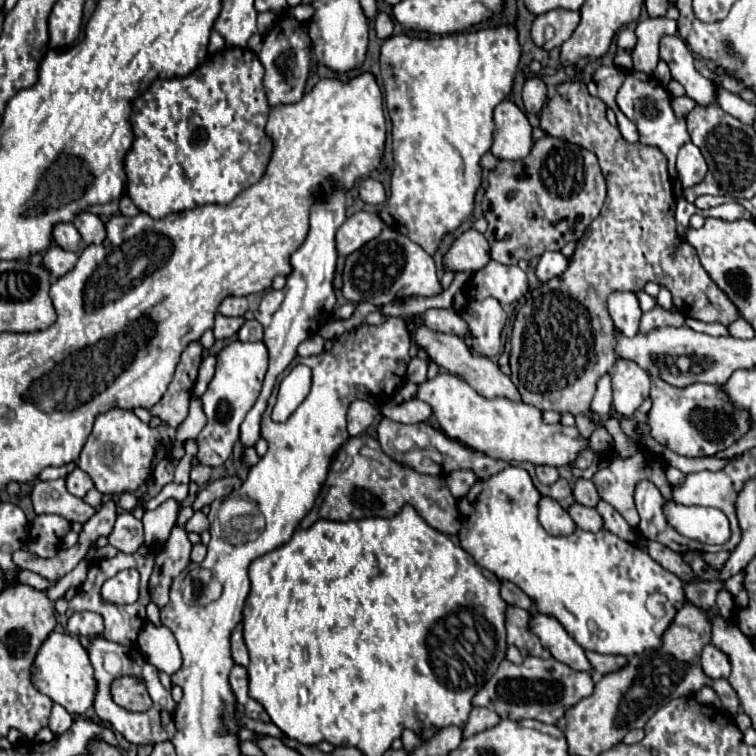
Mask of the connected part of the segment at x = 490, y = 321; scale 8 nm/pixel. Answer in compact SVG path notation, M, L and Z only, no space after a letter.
M485 298L483 302L469 302L459 314L471 328L467 346L489 358L497 356L501 350L501 330L507 322L501 304L495 302L495 298Z

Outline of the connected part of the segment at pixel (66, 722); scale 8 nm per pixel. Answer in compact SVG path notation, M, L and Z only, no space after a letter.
M53 704L53 710L51 710L51 718L49 718L49 728L55 736L67 732L71 728L71 714L59 706L59 704Z

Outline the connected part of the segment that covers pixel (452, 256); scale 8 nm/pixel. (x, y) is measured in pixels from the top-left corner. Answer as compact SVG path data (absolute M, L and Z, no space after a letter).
M477 230L463 232L449 252L443 258L445 268L449 270L463 270L463 272L477 272L491 260L489 254L489 242L487 238Z

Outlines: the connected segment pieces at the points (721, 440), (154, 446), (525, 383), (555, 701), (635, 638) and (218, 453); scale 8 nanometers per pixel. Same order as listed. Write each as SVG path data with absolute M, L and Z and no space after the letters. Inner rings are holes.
M653 376L651 400L653 408L649 412L649 426L653 438L685 458L715 456L727 446L739 442L739 438L751 430L751 414L741 406L735 406L727 398L727 390L723 390L723 386L691 384L687 388L675 388Z
M111 408L105 414L99 414L95 418L95 426L93 432L89 434L83 452L79 456L77 466L81 470L85 470L91 480L95 482L95 488L105 494L105 496L117 496L123 492L135 492L137 488L141 488L143 484L147 484L147 480L151 480L153 476L153 456L157 454L157 450L161 446L169 446L175 440L175 428L161 424L161 426L149 426L147 422L141 422L133 410L123 410L123 408Z
M567 80L557 86L555 96L541 112L541 128L547 134L561 136L597 154L599 166L607 180L607 202L599 218L587 228L585 236L577 242L577 250L565 274L555 278L559 286L549 286L549 282L545 282L541 288L531 292L533 302L527 302L523 310L517 314L511 336L511 380L521 392L523 402L539 410L557 410L561 414L571 412L575 416L589 416L589 406L595 394L597 380L603 374L607 374L611 366L617 362L617 356L613 352L615 326L611 316L607 314L607 296L613 290L637 292L647 282L657 282L671 290L675 308L689 318L709 324L719 322L723 326L729 326L739 318L739 310L735 310L735 304L727 298L727 294L723 294L723 290L719 290L719 286L715 286L715 282L703 270L699 256L695 254L695 248L681 240L677 234L675 196L667 172L665 154L655 146L643 146L641 142L625 142L617 126L611 126L607 122L605 108L607 106L599 98L589 94L585 82Z
M527 656L519 666L509 660L503 660L499 670L487 680L487 684L475 696L479 698L479 706L495 710L501 718L509 720L533 718L545 724L557 724L557 720L571 706L575 706L575 702L591 694L593 694L591 674L575 672L555 658L543 660L537 656Z
M509 466L489 480L477 482L467 496L463 496L457 506L463 518L461 528L461 548L467 550L479 566L491 570L499 580L509 580L517 584L535 604L535 610L547 616L553 616L561 626L575 638L585 650L611 656L633 656L649 648L663 646L663 634L671 626L675 614L685 604L683 580L673 572L667 572L657 564L645 550L635 544L629 544L615 536L609 530L587 532L575 530L569 538L549 536L537 520L537 502L541 494L531 482L527 470L519 466ZM651 592L661 592L667 596L667 614L663 618L653 618L645 608L645 598Z
M235 340L217 354L215 376L209 382L207 392L201 396L207 426L197 436L199 452L191 462L193 466L195 464L221 466L233 454L233 448L239 440L239 426L247 416L247 412L251 410L251 406L255 404L255 398L259 398L265 372L267 372L267 346L263 346L263 342Z

